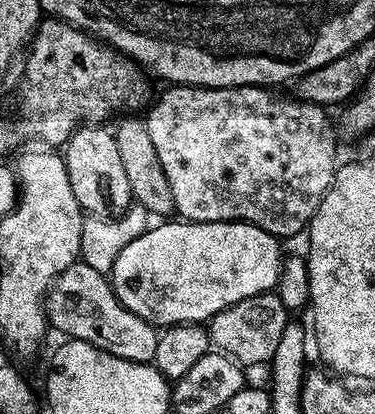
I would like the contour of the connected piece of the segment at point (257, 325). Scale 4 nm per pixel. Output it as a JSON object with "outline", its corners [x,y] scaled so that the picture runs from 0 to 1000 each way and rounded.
{"outline":[[[741,708],[677,710],[664,725],[643,725],[560,768],[563,831],[576,848],[624,865],[651,886],[691,884],[699,874],[704,882],[720,877],[728,850],[739,850],[749,802],[760,802],[768,775],[771,751],[749,734]]]}

